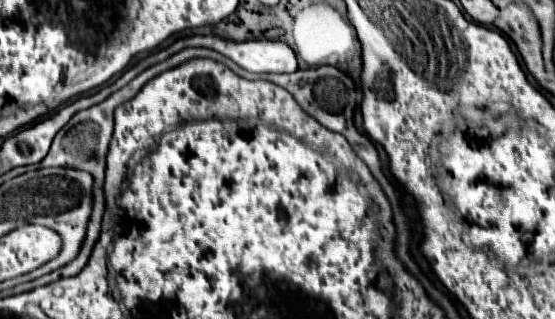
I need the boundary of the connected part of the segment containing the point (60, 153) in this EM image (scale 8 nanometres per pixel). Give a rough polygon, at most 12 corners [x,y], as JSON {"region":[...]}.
{"region":[[183,49],[145,69],[121,91],[83,109],[55,135],[37,167],[105,179],[113,109],[159,73],[197,57]]}

